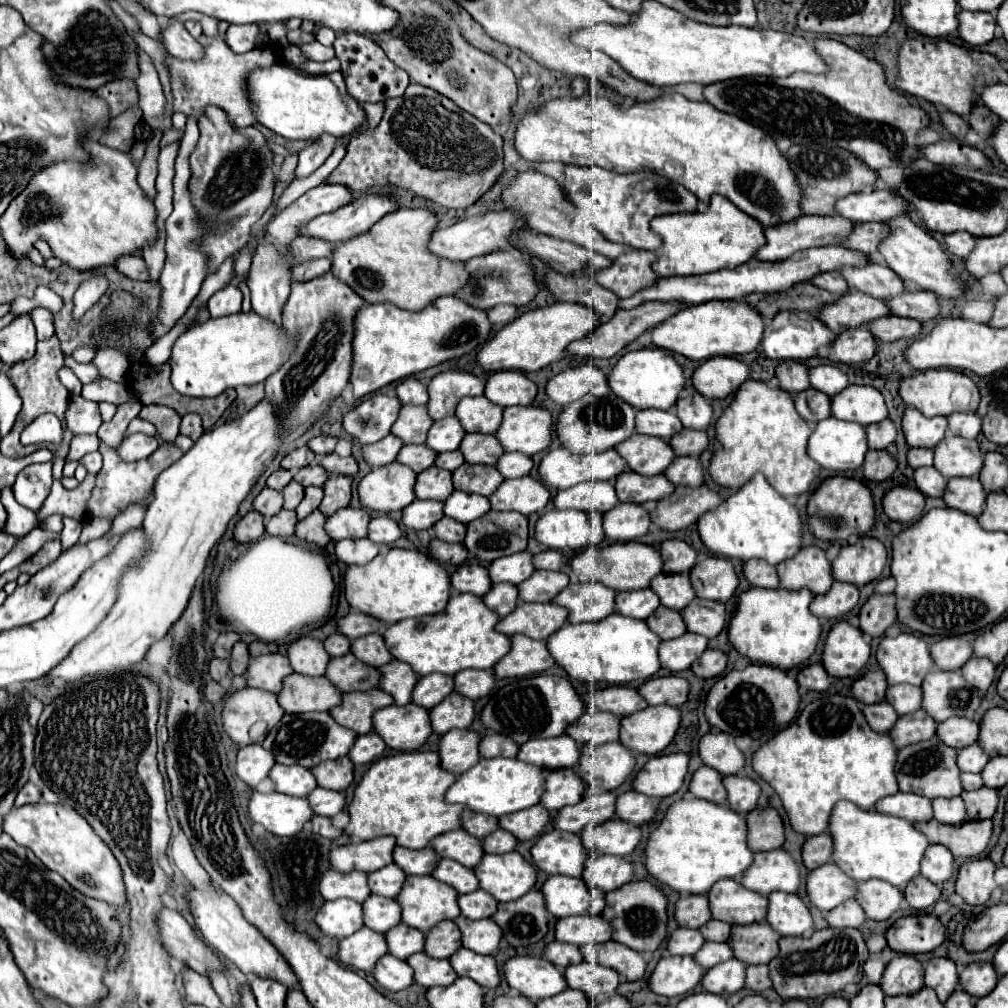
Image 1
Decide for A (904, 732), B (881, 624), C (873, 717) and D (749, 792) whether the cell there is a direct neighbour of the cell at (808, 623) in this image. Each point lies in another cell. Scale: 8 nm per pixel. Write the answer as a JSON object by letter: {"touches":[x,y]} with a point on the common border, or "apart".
{"A":"apart","B":"apart","C":"apart","D":"apart"}

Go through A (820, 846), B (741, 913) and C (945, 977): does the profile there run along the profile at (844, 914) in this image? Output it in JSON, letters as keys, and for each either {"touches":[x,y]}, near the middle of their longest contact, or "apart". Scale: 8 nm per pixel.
{"A":"apart","B":"apart","C":"apart"}

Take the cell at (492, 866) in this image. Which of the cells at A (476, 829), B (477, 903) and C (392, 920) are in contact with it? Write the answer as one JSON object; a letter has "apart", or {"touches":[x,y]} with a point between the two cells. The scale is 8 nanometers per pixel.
{"A":"apart","B":{"touches":[489,894]},"C":"apart"}

